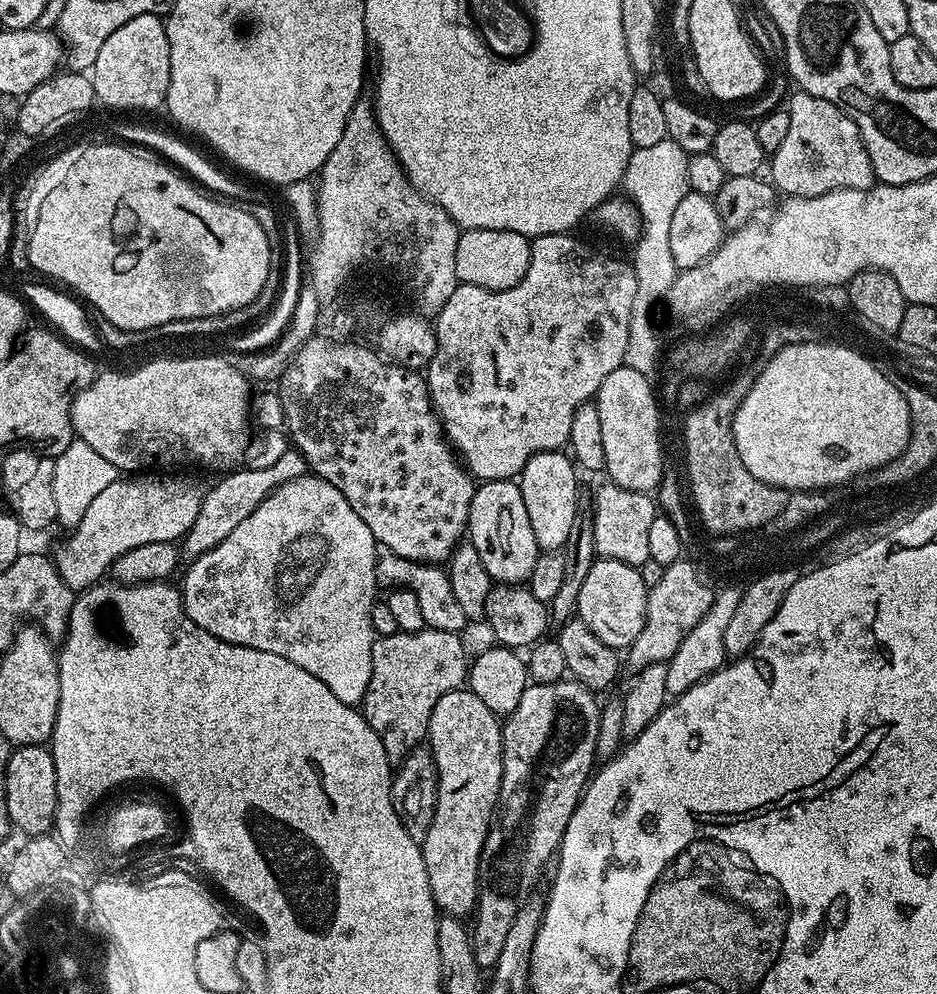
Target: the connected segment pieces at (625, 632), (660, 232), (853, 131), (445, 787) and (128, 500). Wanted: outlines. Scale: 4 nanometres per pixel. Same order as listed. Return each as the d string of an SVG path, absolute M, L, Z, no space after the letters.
M596 558L590 566L590 572L583 579L578 593L576 612L606 646L617 650L627 650L642 634L642 626L648 613L648 590L642 582L639 568L632 568L626 562Z
M664 139L654 146L637 148L633 151L630 162L624 171L622 188L627 199L636 205L636 213L640 215L640 234L635 241L630 263L638 278L638 290L634 294L634 306L630 314L630 338L626 346L624 364L630 370L638 370L638 374L646 377L662 364L662 348L660 336L652 325L652 307L667 297L672 283L676 281L678 269L670 254L670 218L682 198L689 192L686 166L689 155L678 146L678 142Z
M793 92L786 101L790 130L782 146L770 156L771 183L790 196L817 196L839 188L862 190L877 183L862 134L843 108L822 98L814 98L808 92Z
M457 690L450 694L442 694L442 698L438 698L438 702L430 714L426 744L432 753L432 757L436 763L436 773L438 774L438 802L434 810L434 822L430 822L430 830L426 830L426 838L422 845L424 861L426 862L426 874L430 878L430 890L432 891L432 897L434 898L437 909L445 916L468 918L476 910L478 878L480 877L480 855L482 854L482 846L488 837L488 825L494 815L496 799L500 797L500 783L502 782L502 724L496 715L473 692Z
M162 474L160 478L146 478L147 476L132 476L129 478L119 478L106 487L102 492L99 492L94 501L87 508L83 520L80 525L75 527L72 531L72 537L70 537L58 550L56 556L54 555L54 563L57 570L59 570L59 576L64 582L73 590L73 592L81 592L93 585L99 583L105 576L103 576L111 569L114 561L116 561L122 554L128 550L134 550L137 546L146 546L147 543L153 542L176 542L182 537L186 536L190 526L193 525L194 519L198 516L198 510L201 509L201 502L204 500L204 493L206 491L205 485L201 485L196 479L188 476L168 476L172 474Z

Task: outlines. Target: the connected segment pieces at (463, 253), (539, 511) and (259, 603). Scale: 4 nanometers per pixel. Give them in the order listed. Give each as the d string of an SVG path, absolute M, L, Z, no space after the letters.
M461 231L455 250L455 276L459 283L478 286L489 292L504 292L520 284L530 266L531 239L514 231Z
M560 450L534 454L534 458L530 458L520 471L518 483L522 502L526 502L526 514L530 514L530 526L541 552L560 552L570 538L578 513L576 472L578 468L571 455Z
M306 474L302 479L291 480L282 486L278 486L271 494L264 499L262 506L250 514L250 518L244 519L228 537L218 542L214 550L206 550L206 554L195 557L188 568L188 573L184 576L182 583L182 599L184 602L184 613L202 630L214 634L231 644L246 646L247 648L257 648L278 654L294 666L302 666L302 670L310 670L318 682L326 682L334 694L342 702L353 706L363 705L364 695L370 686L370 674L372 673L372 644L378 639L374 629L372 629L372 606L377 599L378 585L376 583L376 549L378 545L374 534L370 534L370 526L354 514L354 506L346 502L346 498L330 482L326 482L321 476Z

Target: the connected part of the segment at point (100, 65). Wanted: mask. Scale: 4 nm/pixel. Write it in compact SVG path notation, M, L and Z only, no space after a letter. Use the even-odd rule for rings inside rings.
M154 14L130 18L126 26L118 26L92 63L90 75L96 81L96 90L108 104L121 104L133 112L156 108L168 99L170 86L170 42L164 29L165 21Z

